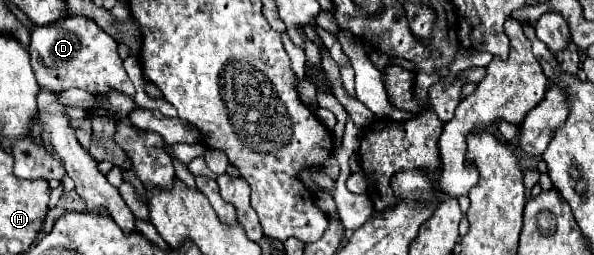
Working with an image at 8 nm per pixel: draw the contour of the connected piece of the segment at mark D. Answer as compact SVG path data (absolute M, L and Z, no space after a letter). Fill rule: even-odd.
M73 16L57 24L35 28L31 32L31 64L37 82L49 90L81 88L93 96L105 94L107 90L119 90L131 98L135 96L135 88L117 52L117 42L85 16ZM39 58L43 64L39 64Z

